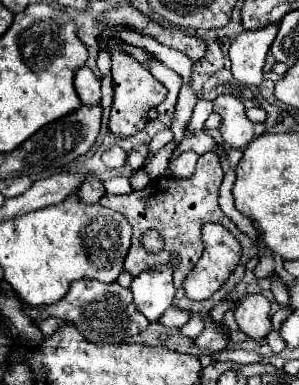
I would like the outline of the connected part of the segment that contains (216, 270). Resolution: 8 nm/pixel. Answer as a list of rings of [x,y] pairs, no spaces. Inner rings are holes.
[[[206,224],[202,232],[204,254],[200,264],[184,280],[184,290],[192,300],[210,298],[230,276],[238,258],[240,242],[220,224]]]

